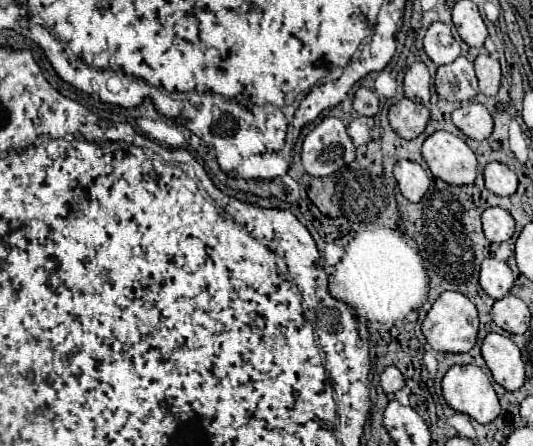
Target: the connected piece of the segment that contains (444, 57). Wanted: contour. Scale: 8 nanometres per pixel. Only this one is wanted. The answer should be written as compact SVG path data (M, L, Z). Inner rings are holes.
M433 22L429 26L429 30L425 34L425 40L423 40L423 46L425 46L427 56L437 66L451 64L461 54L461 48L459 48L451 28L447 24L443 24L443 22Z

